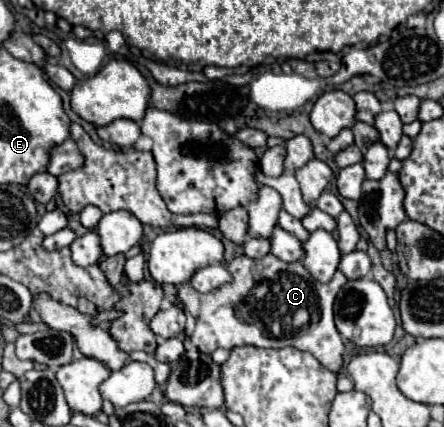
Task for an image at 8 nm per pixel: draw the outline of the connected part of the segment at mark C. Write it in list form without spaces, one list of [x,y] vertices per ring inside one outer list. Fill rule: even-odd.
[[[266,254],[260,260],[250,260],[248,256],[238,256],[230,262],[228,270],[232,272],[232,282],[224,284],[222,288],[210,292],[210,294],[198,294],[196,290],[184,290],[182,286],[176,292],[178,302],[182,304],[182,308],[188,312],[192,312],[192,316],[196,318],[196,328],[190,336],[190,342],[204,354],[212,354],[216,348],[226,348],[232,350],[236,346],[260,346],[260,348],[282,348],[282,346],[296,346],[298,350],[310,352],[324,368],[328,368],[330,372],[340,374],[342,370],[342,352],[344,352],[344,344],[340,338],[340,332],[334,326],[334,314],[332,314],[332,304],[334,304],[334,296],[338,294],[338,290],[348,282],[348,278],[338,270],[334,274],[334,278],[328,284],[318,284],[310,272],[306,272],[306,268],[300,262],[292,262],[286,264],[282,260],[278,260],[272,254]],[[188,292],[194,292],[194,300],[196,304],[190,308],[188,306]],[[242,322],[246,324],[254,324],[260,330],[242,330]]]

